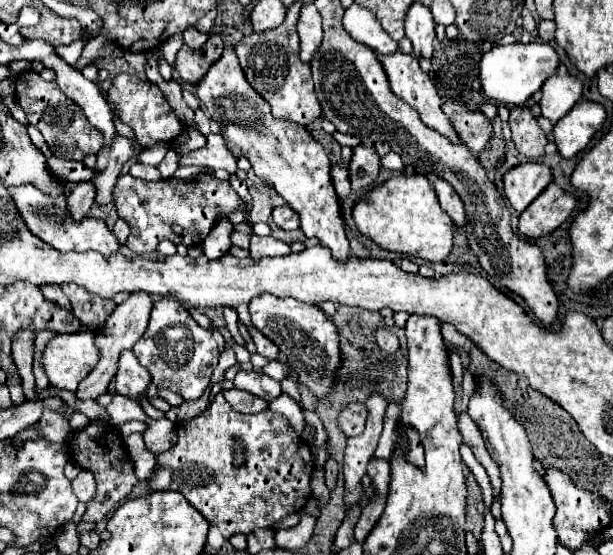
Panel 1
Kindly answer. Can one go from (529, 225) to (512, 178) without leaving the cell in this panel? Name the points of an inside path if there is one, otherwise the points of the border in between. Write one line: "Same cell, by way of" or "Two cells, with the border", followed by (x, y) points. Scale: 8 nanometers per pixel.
Two cells, with the border (521, 213), (553, 181)

